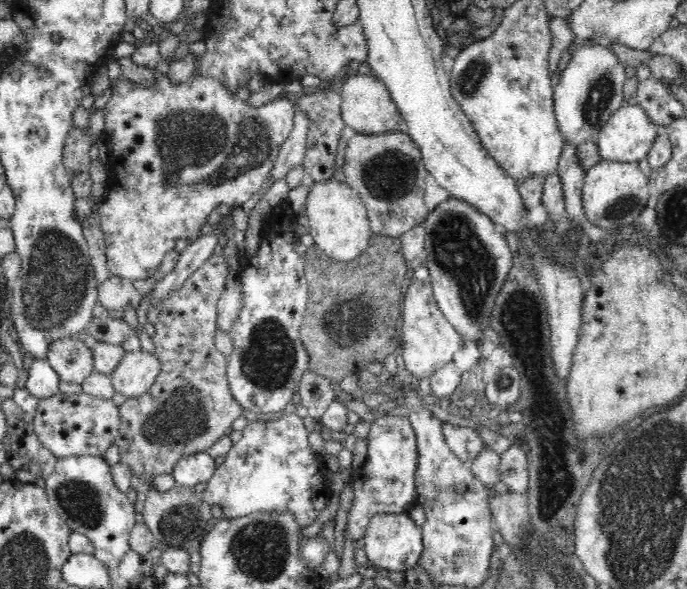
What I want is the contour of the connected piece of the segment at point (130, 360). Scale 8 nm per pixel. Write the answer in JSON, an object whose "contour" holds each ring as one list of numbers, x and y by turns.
{"contour":[[125,351,118,366,110,374,115,392,127,398,146,394,160,374,160,359,155,353]]}

